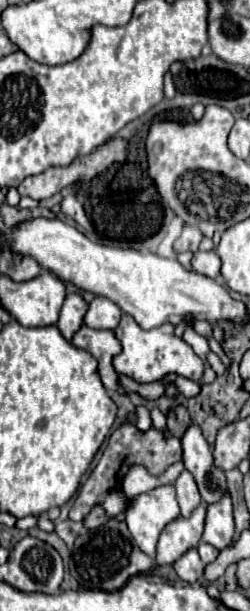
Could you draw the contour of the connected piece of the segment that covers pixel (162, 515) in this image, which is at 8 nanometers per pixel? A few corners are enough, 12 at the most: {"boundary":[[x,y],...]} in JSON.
{"boundary":[[172,485],[134,497],[126,525],[150,557],[180,515]]}

